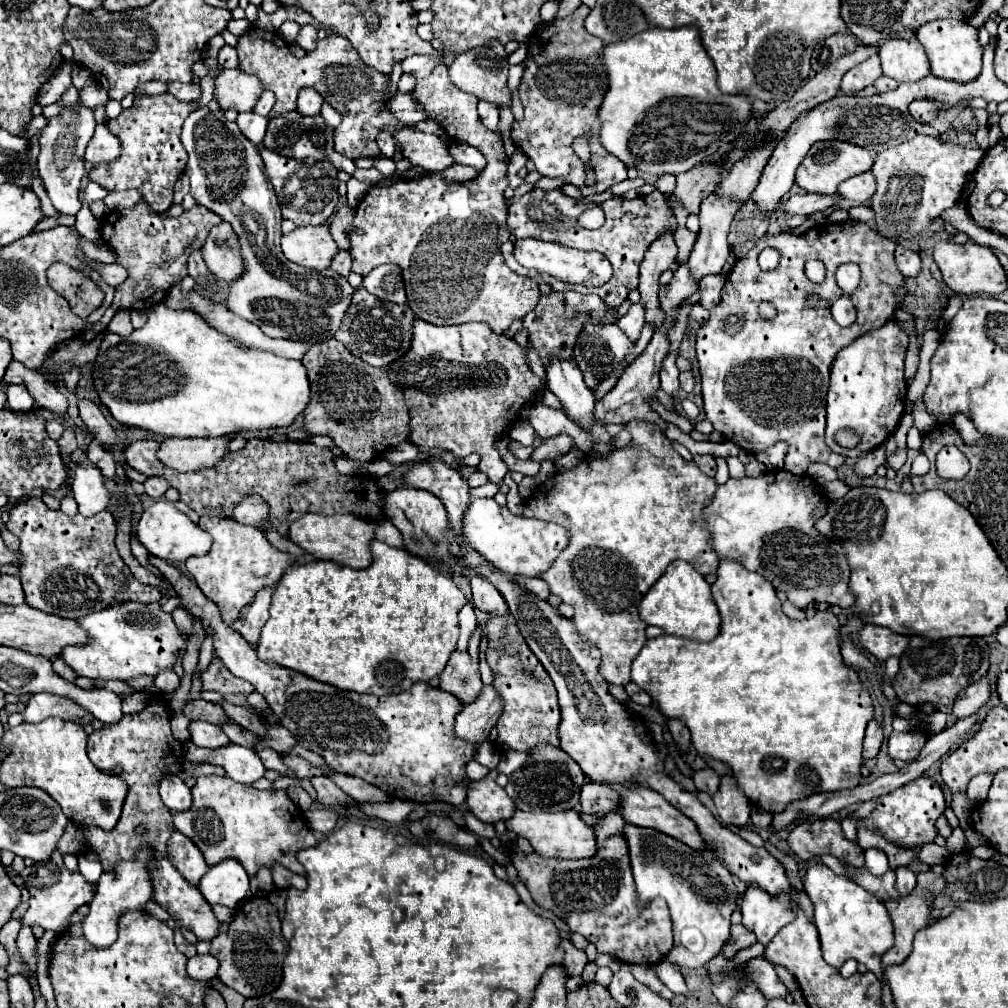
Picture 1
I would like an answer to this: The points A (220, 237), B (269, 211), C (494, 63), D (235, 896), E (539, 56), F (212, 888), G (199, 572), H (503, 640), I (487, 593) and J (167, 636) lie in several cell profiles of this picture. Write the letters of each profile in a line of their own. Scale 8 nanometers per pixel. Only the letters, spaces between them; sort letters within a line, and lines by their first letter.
A
B
C
D F
E
G
H
I
J

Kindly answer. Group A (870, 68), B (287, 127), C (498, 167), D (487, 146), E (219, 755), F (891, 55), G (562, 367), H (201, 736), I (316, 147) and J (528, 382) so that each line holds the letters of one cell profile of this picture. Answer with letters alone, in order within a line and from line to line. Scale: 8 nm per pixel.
A
B I
C D
E
F
G
H
J

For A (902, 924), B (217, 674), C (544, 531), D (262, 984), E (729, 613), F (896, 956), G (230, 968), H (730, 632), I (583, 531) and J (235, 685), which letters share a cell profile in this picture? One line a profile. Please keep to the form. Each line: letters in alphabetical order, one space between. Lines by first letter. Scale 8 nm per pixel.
A F
B J
C
D G
E H
I

